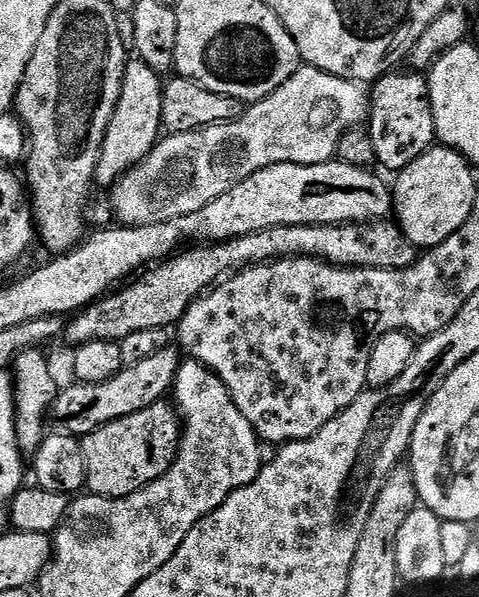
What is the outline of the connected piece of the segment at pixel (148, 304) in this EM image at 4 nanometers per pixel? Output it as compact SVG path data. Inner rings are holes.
M387 218L365 224L342 226L334 224L280 226L241 238L211 242L206 246L191 246L162 261L158 266L144 271L138 279L131 282L136 284L128 283L103 296L98 302L88 304L74 317L76 320L72 324L66 325L65 337L67 336L71 346L82 346L91 340L121 342L137 330L171 328L178 325L193 301L199 299L204 292L216 287L221 278L238 272L240 268L249 268L253 264L266 264L269 260L277 260L285 256L314 256L317 260L325 260L344 268L401 270L415 264L417 249L412 243L405 243L403 231L399 229L398 223Z

